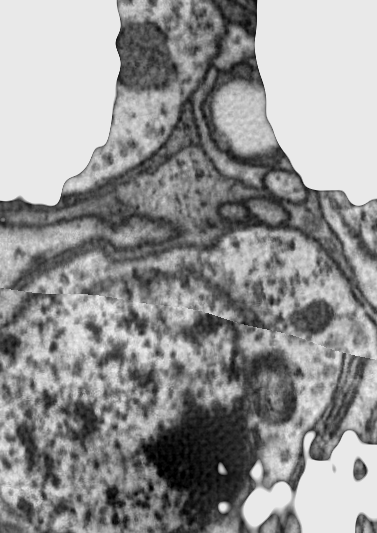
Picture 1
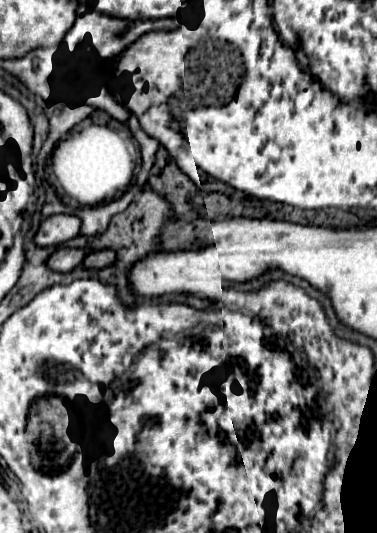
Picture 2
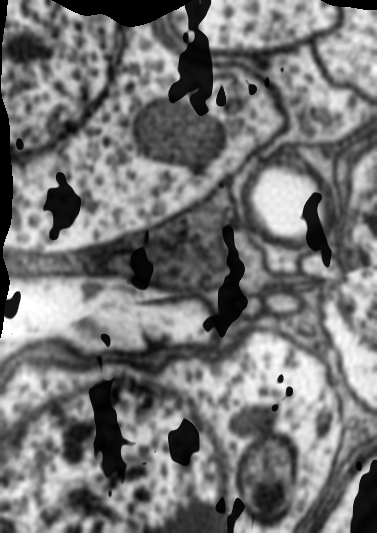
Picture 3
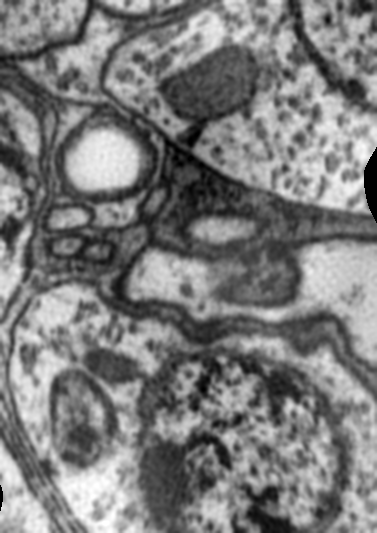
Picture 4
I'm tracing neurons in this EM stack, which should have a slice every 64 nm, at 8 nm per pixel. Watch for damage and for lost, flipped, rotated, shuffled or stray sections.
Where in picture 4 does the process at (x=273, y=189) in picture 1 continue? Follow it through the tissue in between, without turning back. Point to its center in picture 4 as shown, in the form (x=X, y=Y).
(x=68, y=218)

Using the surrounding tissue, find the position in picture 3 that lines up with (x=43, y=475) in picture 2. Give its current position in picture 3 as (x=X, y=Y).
(x=272, y=526)

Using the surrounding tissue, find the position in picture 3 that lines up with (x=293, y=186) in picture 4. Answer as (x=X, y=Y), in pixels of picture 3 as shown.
(x=103, y=224)

